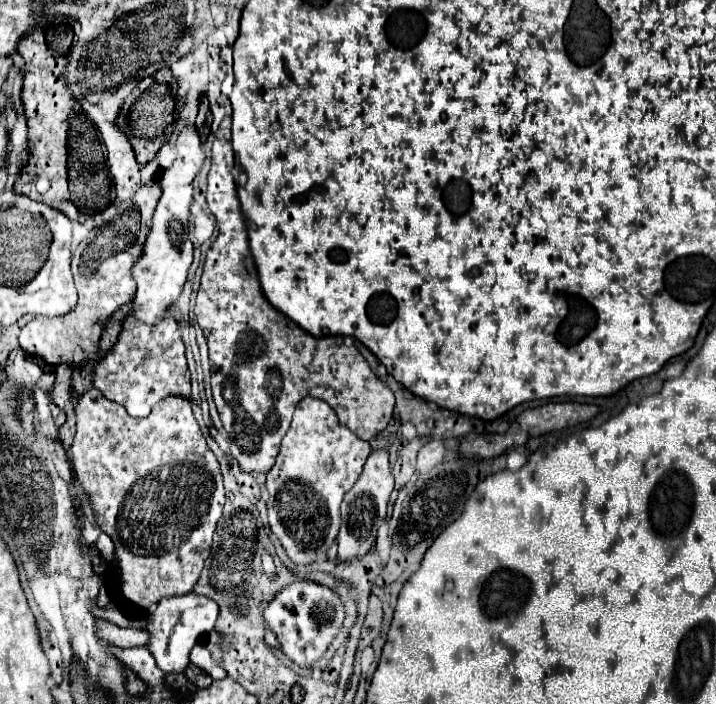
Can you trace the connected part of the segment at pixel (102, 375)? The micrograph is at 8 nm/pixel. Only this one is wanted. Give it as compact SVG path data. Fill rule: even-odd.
M168 314L158 326L146 326L146 324L138 324L138 322L130 322L128 318L122 324L122 332L118 338L118 344L112 348L112 352L108 352L98 366L94 368L94 380L92 384L112 402L118 402L126 408L126 412L130 416L148 416L152 406L166 398L166 396L190 396L190 372L186 366L186 358L184 358L184 342L180 336L180 326L174 320L172 314Z

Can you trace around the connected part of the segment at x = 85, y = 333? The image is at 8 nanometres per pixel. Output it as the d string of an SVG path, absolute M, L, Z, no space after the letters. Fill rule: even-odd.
M146 182L140 186L140 190L134 194L128 202L116 202L112 206L112 216L108 222L98 224L92 228L86 240L82 240L72 256L72 274L78 288L78 304L72 312L56 318L36 316L32 322L28 322L20 334L20 346L30 352L38 354L46 360L46 364L58 366L60 362L66 362L70 366L80 366L88 362L96 350L100 334L112 316L122 304L128 304L134 296L136 284L130 278L130 268L138 260L144 248L146 234L150 230L152 214L156 208L156 202L160 200L160 184L158 182Z

